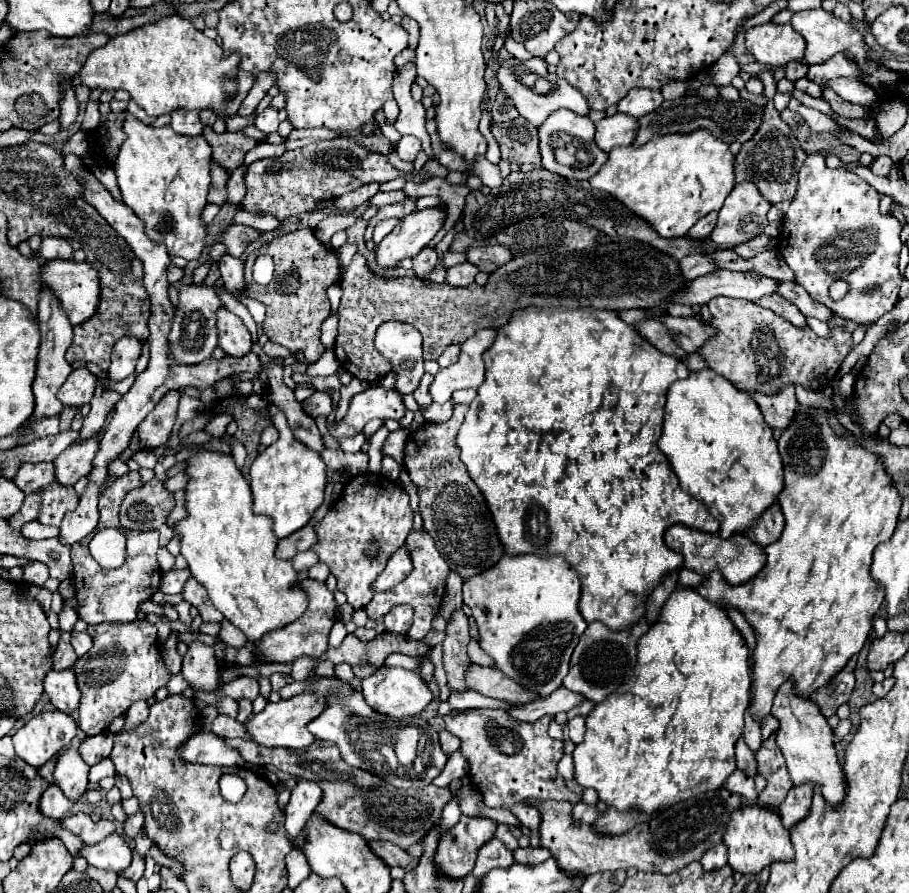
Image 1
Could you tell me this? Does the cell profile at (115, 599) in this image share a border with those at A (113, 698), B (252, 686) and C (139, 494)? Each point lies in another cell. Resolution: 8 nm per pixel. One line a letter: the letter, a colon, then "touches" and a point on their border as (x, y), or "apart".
A: touches (96, 623)
B: apart
C: touches (146, 530)

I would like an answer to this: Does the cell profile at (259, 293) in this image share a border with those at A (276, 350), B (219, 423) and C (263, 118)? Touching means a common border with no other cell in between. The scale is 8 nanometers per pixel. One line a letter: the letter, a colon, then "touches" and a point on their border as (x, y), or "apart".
A: touches (282, 345)
B: apart
C: apart

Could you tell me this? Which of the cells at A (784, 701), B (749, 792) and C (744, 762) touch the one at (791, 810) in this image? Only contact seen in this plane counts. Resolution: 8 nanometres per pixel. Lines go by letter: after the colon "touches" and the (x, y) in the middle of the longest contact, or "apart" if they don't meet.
A: touches (804, 783)
B: apart
C: apart

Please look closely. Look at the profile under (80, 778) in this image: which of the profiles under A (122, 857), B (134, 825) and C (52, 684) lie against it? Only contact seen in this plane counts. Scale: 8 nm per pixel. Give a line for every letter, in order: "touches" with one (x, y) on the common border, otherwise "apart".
A: apart
B: apart
C: apart

